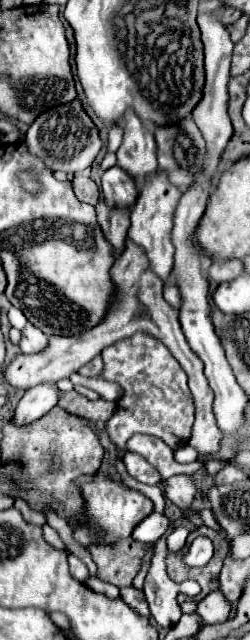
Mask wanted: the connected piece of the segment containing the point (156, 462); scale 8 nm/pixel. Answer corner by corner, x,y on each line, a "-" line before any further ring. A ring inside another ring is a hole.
133,436
127,444
127,450
143,456
161,474
163,480
167,480
175,474
195,474
197,470
201,470
205,466
203,460
195,460
191,464
175,462
173,450
167,448
167,444
163,444
163,440
159,440
155,436

